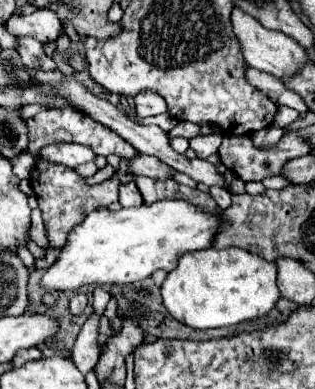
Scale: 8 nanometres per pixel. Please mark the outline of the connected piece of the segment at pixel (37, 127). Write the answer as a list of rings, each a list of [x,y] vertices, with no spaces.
[[[73,107],[39,111],[27,123],[29,123],[29,151],[31,153],[37,153],[45,145],[65,141],[65,143],[89,145],[97,155],[105,155],[105,157],[111,153],[119,153],[121,157],[135,157],[137,155],[137,149],[131,143],[125,143],[125,139],[121,139],[115,131],[109,131],[109,127],[89,119],[89,115],[81,115],[81,111],[75,111]]]

